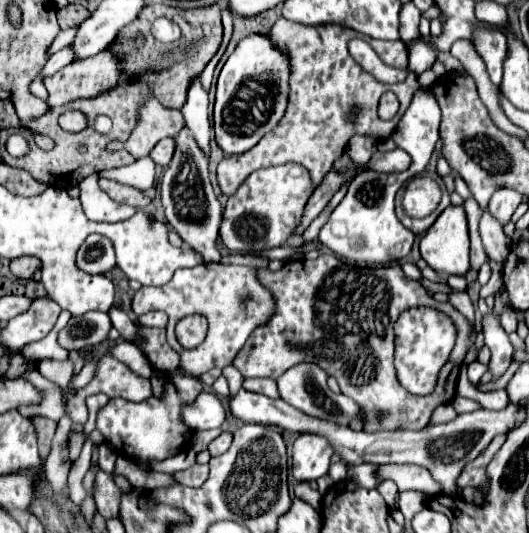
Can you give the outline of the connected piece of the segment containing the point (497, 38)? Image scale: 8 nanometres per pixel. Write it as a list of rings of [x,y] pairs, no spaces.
[[[478,30],[472,36],[474,48],[478,50],[478,54],[482,56],[482,60],[486,62],[488,68],[488,76],[490,80],[498,86],[502,80],[502,64],[506,60],[508,54],[508,40],[504,34],[500,32],[490,32],[490,30]]]

